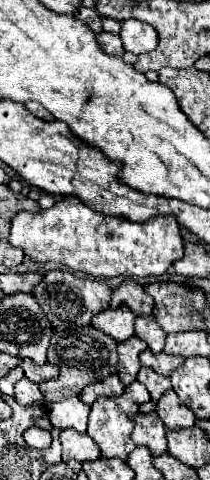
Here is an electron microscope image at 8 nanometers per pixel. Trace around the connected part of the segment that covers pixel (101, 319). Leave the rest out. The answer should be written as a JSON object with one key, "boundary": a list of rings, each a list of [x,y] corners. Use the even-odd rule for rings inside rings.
{"boundary":[[[120,305],[118,309],[106,309],[92,317],[92,327],[112,335],[116,341],[126,341],[130,335],[134,335],[134,319],[136,315],[126,309],[126,305]]]}

